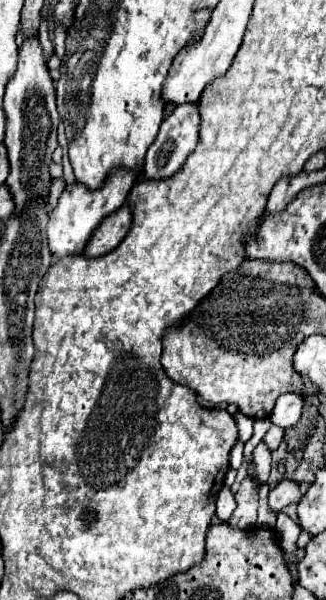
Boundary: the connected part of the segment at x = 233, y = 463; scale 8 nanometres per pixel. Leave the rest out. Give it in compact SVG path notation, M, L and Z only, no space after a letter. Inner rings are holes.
M238 441L235 447L233 447L233 449L231 450L230 460L229 460L230 468L237 470L241 466L244 460L243 447L244 444L241 441Z

